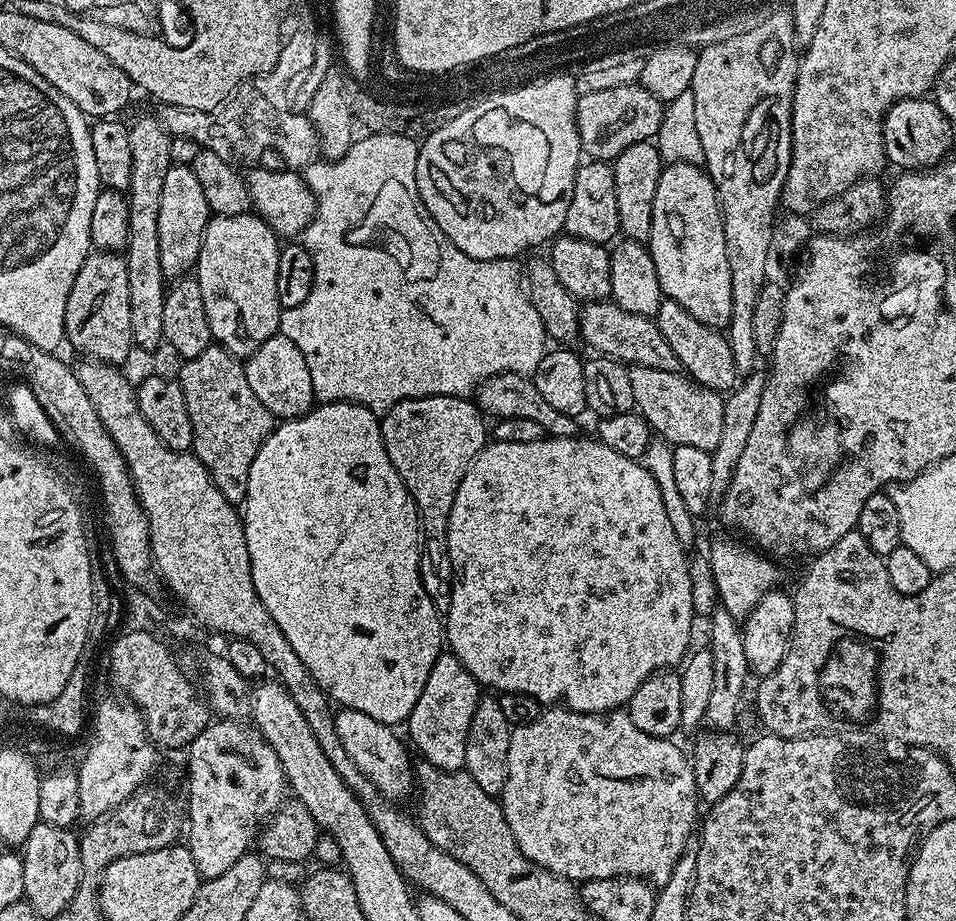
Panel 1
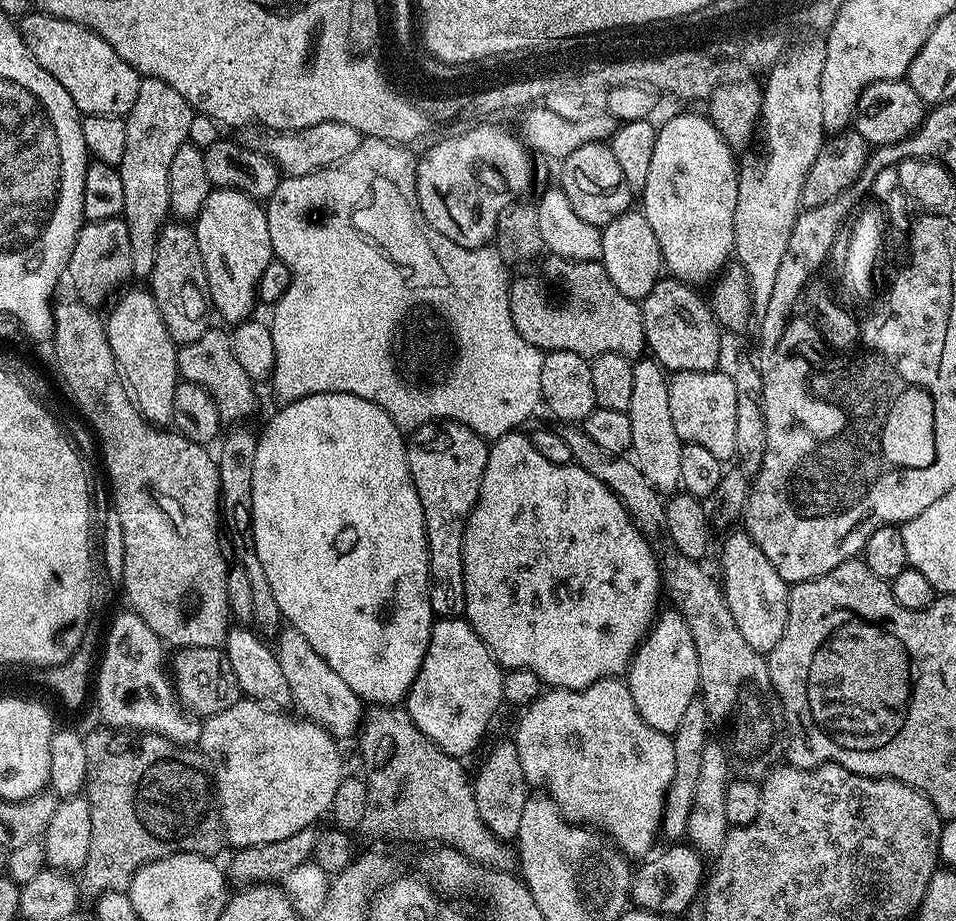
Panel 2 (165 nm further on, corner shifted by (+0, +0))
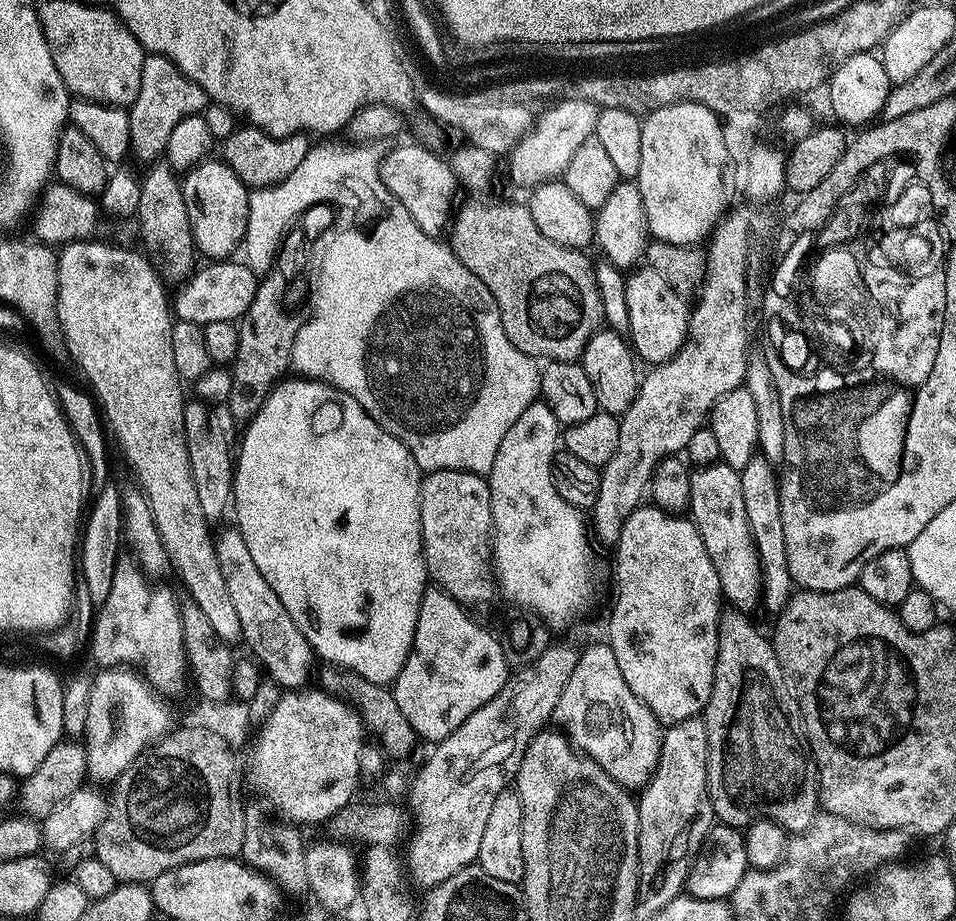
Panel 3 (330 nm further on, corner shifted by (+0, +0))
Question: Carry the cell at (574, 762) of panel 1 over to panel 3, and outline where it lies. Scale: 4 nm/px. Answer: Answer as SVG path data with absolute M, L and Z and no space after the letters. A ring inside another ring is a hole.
M606 642L592 644L585 652L581 651L577 655L574 674L570 674L570 682L562 686L562 698L558 698L554 720L555 723L560 723L557 724L559 731L572 741L573 748L598 762L598 766L602 766L602 770L606 770L606 774L610 774L614 782L626 789L643 789L658 766L662 725L656 715L640 701L638 694L634 694L634 690L626 686L618 658L614 658L614 650Z

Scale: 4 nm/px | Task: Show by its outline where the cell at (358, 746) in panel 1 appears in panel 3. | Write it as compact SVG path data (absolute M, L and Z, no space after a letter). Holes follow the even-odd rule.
M229 526L215 541L218 566L222 566L222 578L226 578L226 590L230 590L230 598L242 622L243 639L252 647L251 655L263 665L267 675L279 682L281 689L303 689L314 661L310 642L302 630L298 630L294 618L290 618L290 610L282 606L282 598L278 598L270 582L262 578L262 570L258 570L250 550L246 550L246 538L242 538L239 528Z

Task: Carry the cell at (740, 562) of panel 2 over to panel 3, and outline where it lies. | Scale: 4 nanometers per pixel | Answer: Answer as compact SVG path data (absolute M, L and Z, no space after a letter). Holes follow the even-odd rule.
M723 462L697 467L692 472L688 507L692 523L698 534L702 534L706 554L710 554L710 562L714 562L723 599L727 603L729 600L735 611L752 614L762 604L764 574L750 534L750 522L746 522L740 473Z

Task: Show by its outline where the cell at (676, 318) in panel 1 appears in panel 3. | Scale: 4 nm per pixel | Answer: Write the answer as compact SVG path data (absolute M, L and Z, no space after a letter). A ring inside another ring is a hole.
M647 266L637 267L627 277L625 290L630 314L630 343L635 355L643 363L645 360L648 366L665 364L678 354L678 350L682 350L688 336L689 301L673 290L658 270Z

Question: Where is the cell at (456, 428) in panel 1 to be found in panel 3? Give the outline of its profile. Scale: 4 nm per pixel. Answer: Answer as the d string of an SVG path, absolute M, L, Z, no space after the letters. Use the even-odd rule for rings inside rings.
M443 468L437 472L429 472L420 482L420 525L422 526L422 538L424 539L424 561L428 567L428 579L435 587L449 592L459 604L473 606L472 604L488 604L492 599L497 599L498 585L494 579L494 565L492 562L492 503L490 502L490 490L488 481L479 472L465 472L464 469L450 470Z

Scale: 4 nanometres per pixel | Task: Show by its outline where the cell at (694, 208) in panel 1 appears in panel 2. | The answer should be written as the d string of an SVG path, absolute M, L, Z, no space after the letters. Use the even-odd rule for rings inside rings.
M684 112L681 116L672 116L663 125L662 123L656 130L656 141L654 142L654 155L650 158L650 174L646 178L646 186L642 193L644 205L642 211L644 217L650 222L650 230L654 230L654 238L658 238L658 246L660 247L660 258L665 269L668 268L673 277L683 280L685 284L693 286L707 285L716 279L723 270L725 264L729 263L730 257L734 252L734 210L738 202L738 182L740 181L740 173L738 171L738 160L735 160L734 149L731 144L725 142L722 134L712 125L711 119L707 115L699 116L696 112Z

